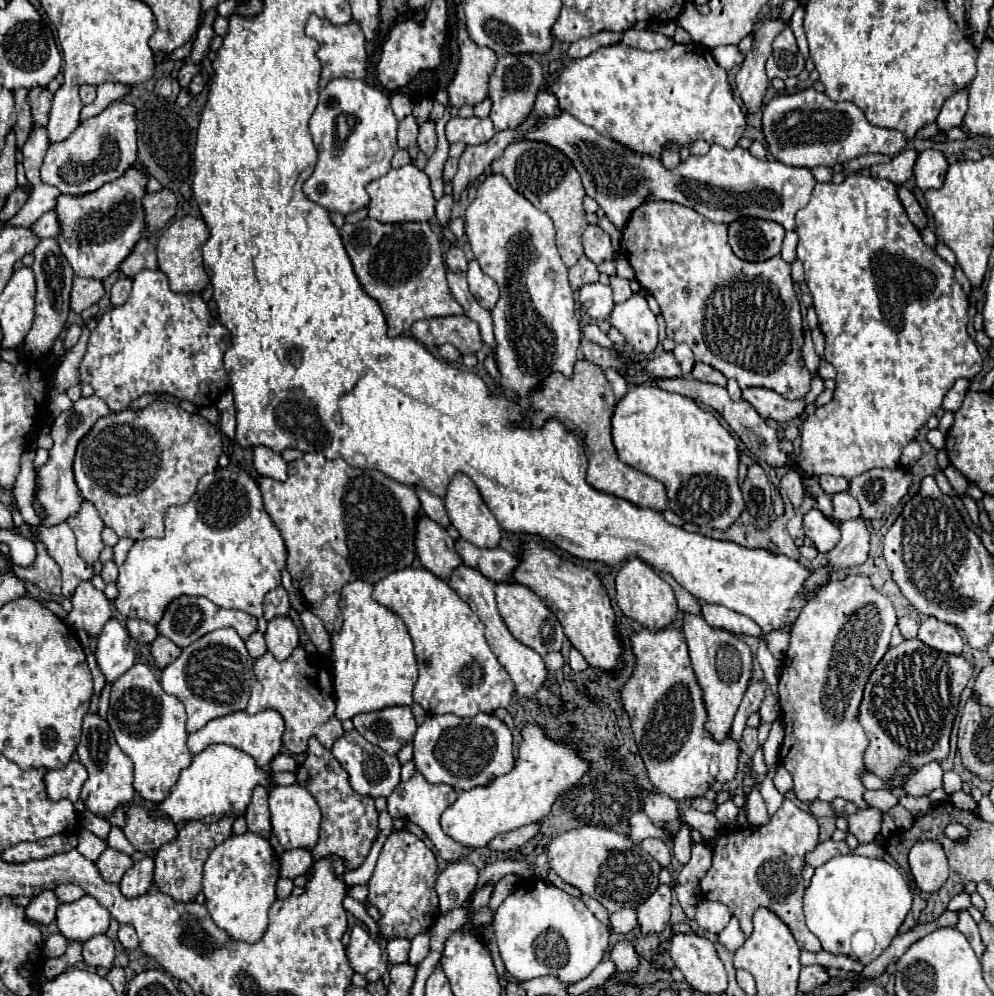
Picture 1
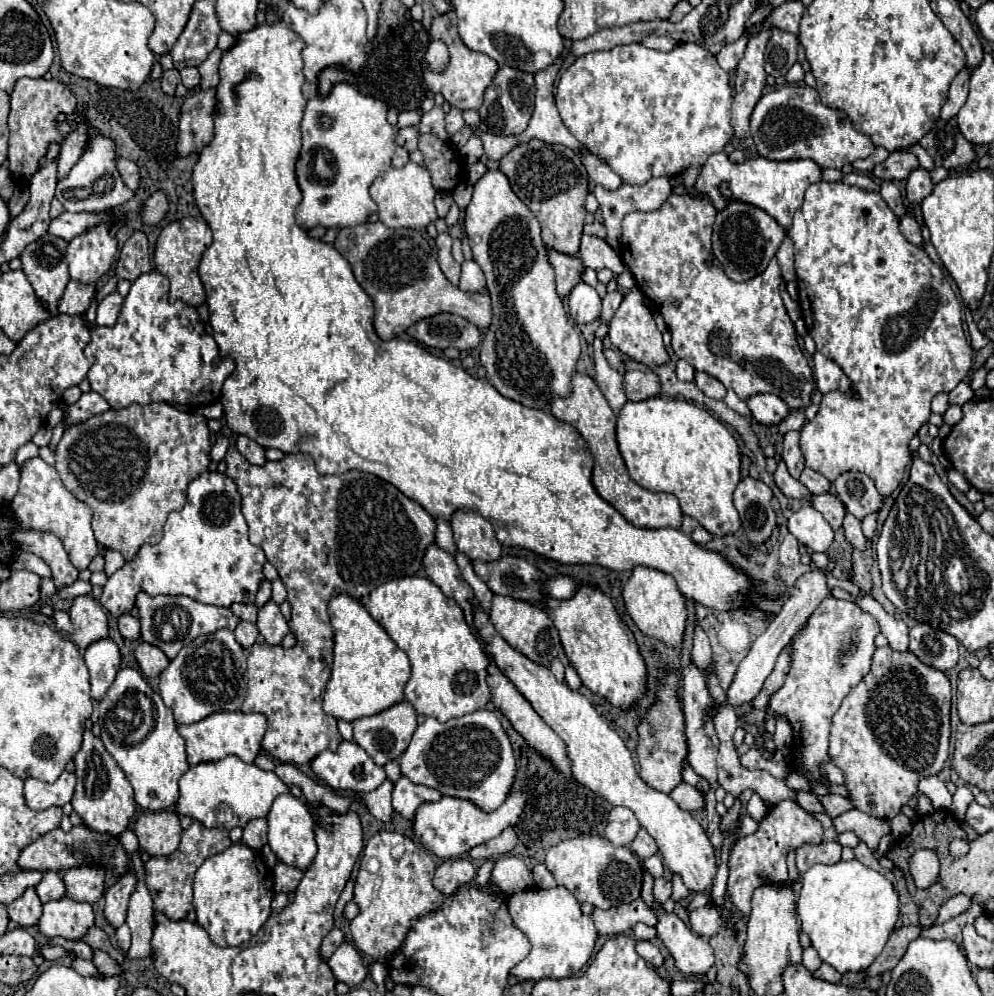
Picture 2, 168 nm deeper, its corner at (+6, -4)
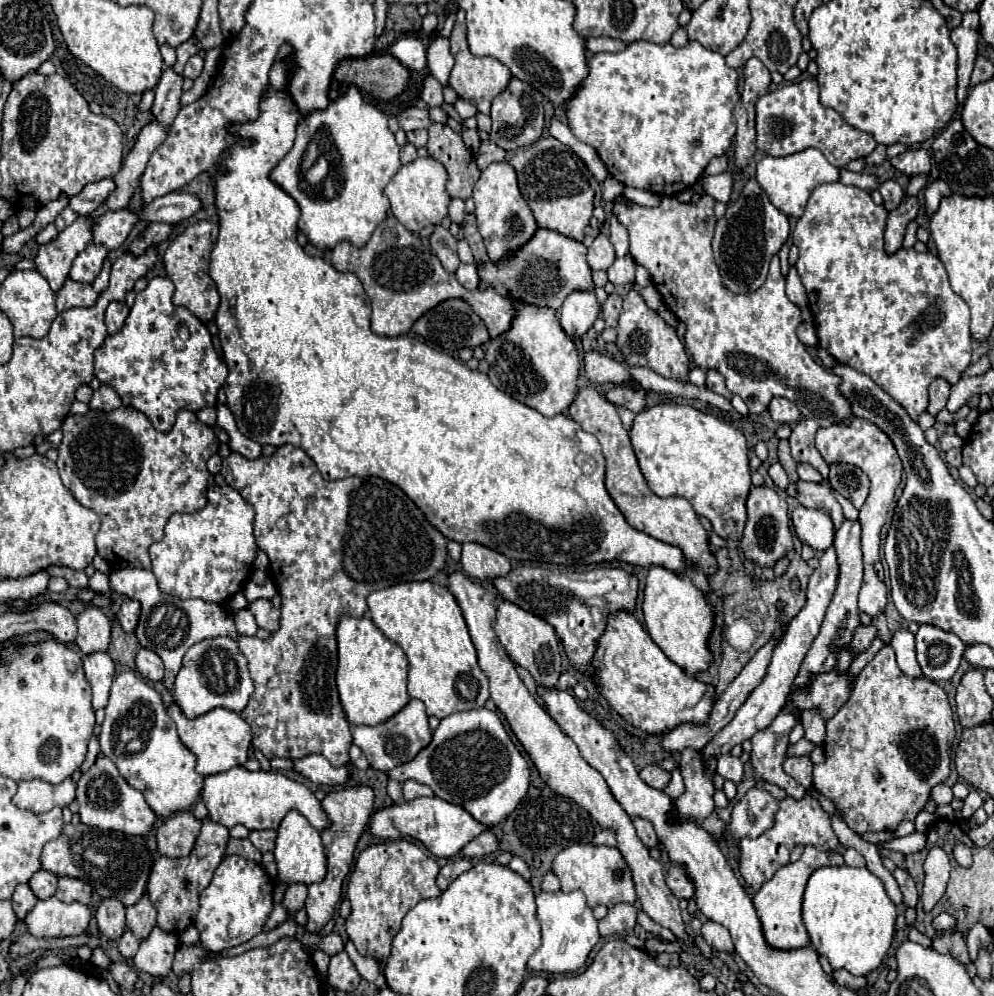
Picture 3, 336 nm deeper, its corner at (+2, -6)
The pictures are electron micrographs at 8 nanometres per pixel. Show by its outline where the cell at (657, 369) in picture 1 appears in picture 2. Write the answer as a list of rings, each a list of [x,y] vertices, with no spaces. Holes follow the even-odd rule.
[[[627,371],[623,377],[623,389],[627,401],[643,401],[659,393],[659,379],[653,373]]]

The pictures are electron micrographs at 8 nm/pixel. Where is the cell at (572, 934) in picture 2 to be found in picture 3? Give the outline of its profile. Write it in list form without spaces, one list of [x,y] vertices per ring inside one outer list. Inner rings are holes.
[[[541,891],[535,897],[537,903],[537,919],[541,923],[541,947],[531,955],[527,967],[533,973],[553,973],[553,975],[563,975],[563,973],[575,973],[579,971],[591,949],[599,941],[599,931],[597,931],[597,919],[593,917],[591,907],[585,903],[585,895],[581,891],[555,891],[555,893],[545,893]]]

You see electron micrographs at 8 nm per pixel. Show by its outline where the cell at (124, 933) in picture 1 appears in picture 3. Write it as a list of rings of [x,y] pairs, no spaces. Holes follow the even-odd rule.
[[[127,929],[127,931],[121,935],[121,939],[117,941],[117,949],[119,949],[119,953],[121,953],[125,959],[131,959],[131,957],[137,953],[137,949],[139,949],[139,941],[137,941],[135,935]]]

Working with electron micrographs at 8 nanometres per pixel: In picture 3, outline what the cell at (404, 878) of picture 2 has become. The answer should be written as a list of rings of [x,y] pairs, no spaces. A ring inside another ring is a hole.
[[[405,839],[369,845],[361,851],[347,885],[347,897],[353,911],[345,923],[347,935],[361,955],[377,961],[385,961],[389,957],[391,941],[397,935],[397,929],[401,929],[405,913],[419,901],[441,895],[441,889],[435,885],[437,873],[437,861],[419,845]]]

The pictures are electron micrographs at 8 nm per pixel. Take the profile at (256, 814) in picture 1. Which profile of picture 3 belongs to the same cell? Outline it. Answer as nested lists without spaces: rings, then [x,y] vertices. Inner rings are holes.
[[[263,829],[263,831],[251,831],[249,841],[251,841],[261,853],[267,853],[267,851],[273,851],[273,847],[275,847],[275,837],[277,837],[275,831]]]

